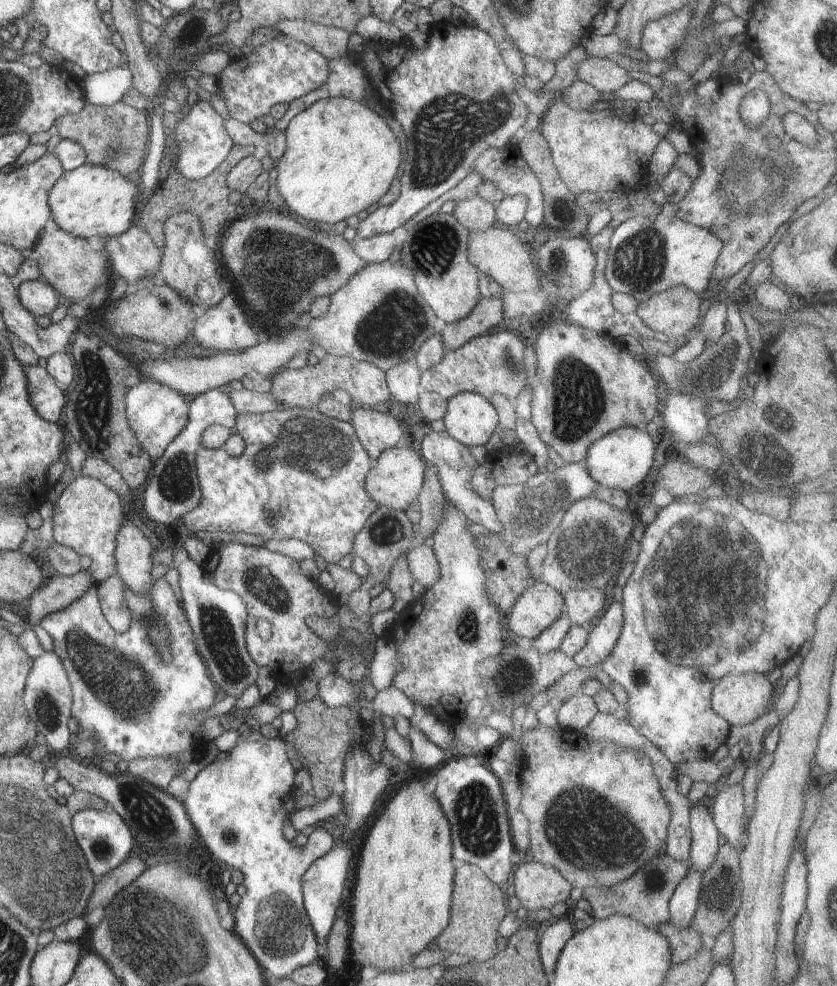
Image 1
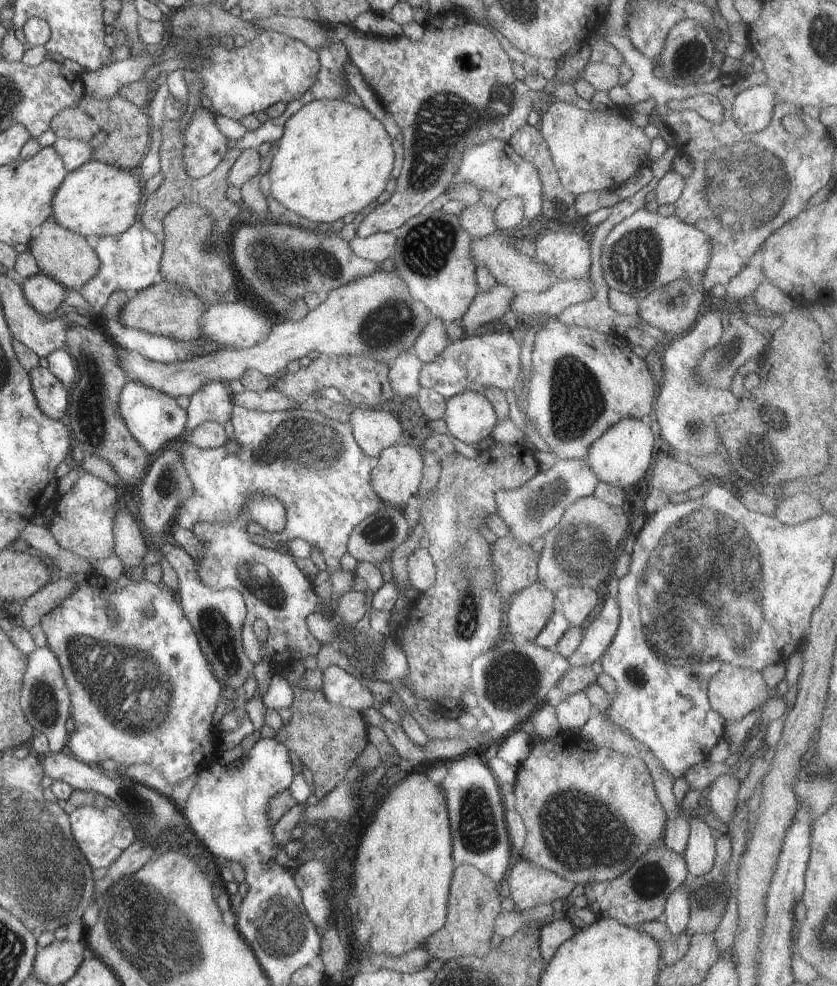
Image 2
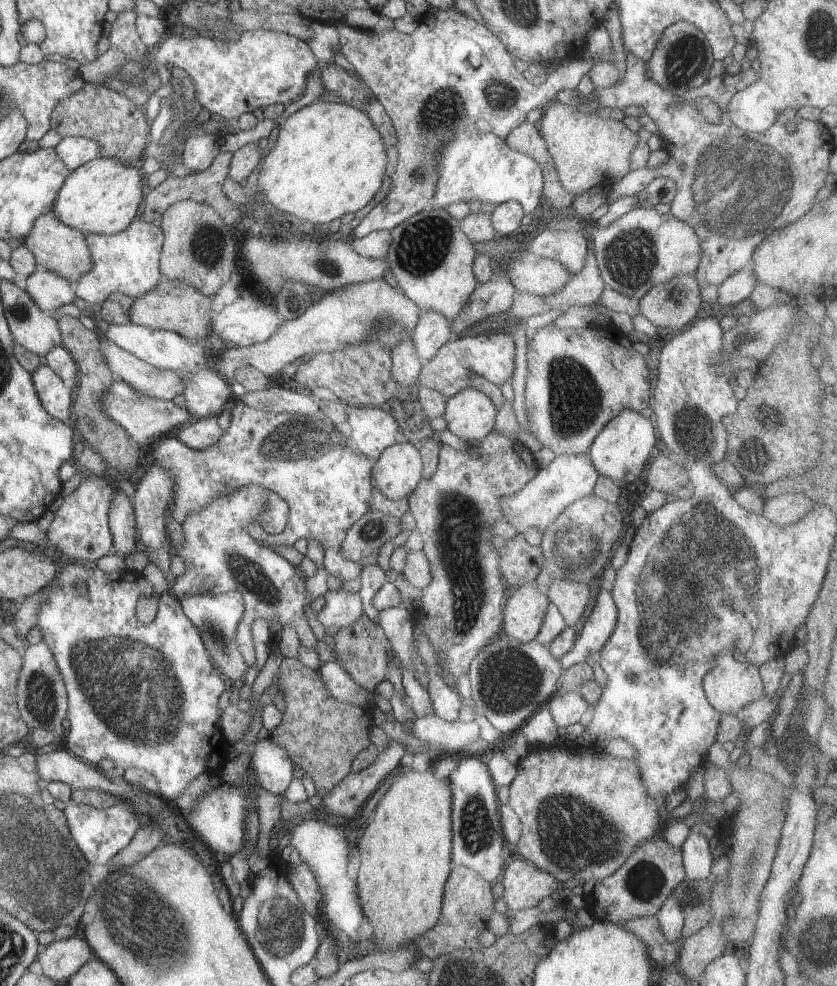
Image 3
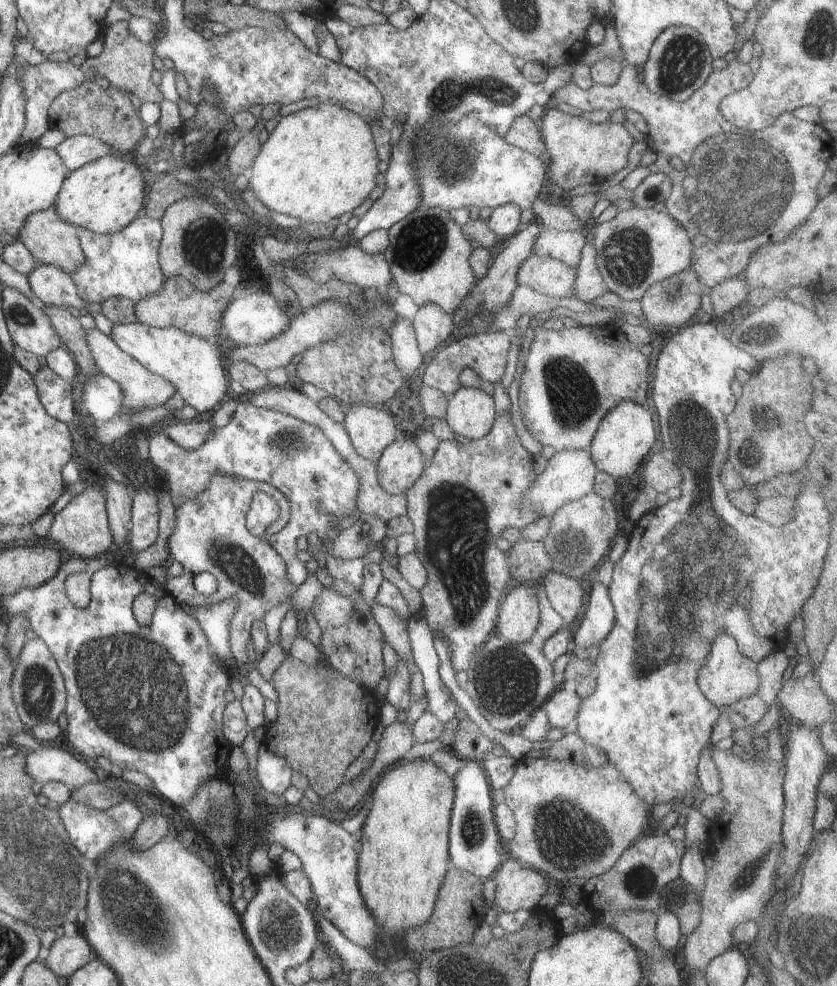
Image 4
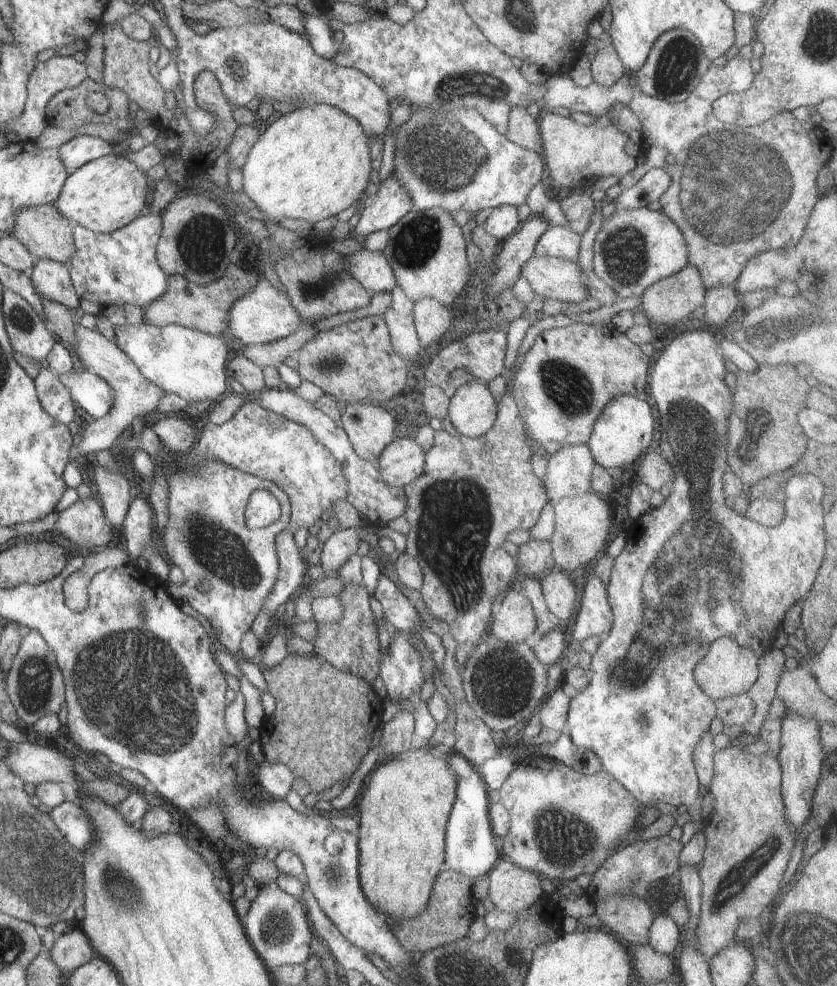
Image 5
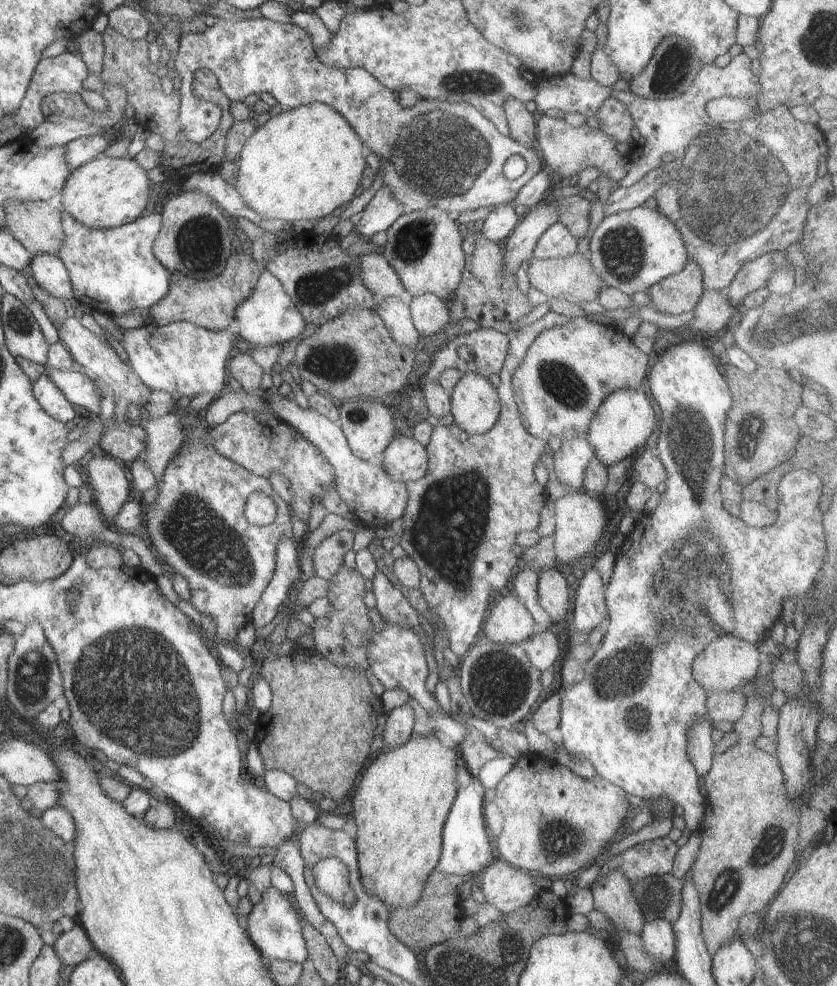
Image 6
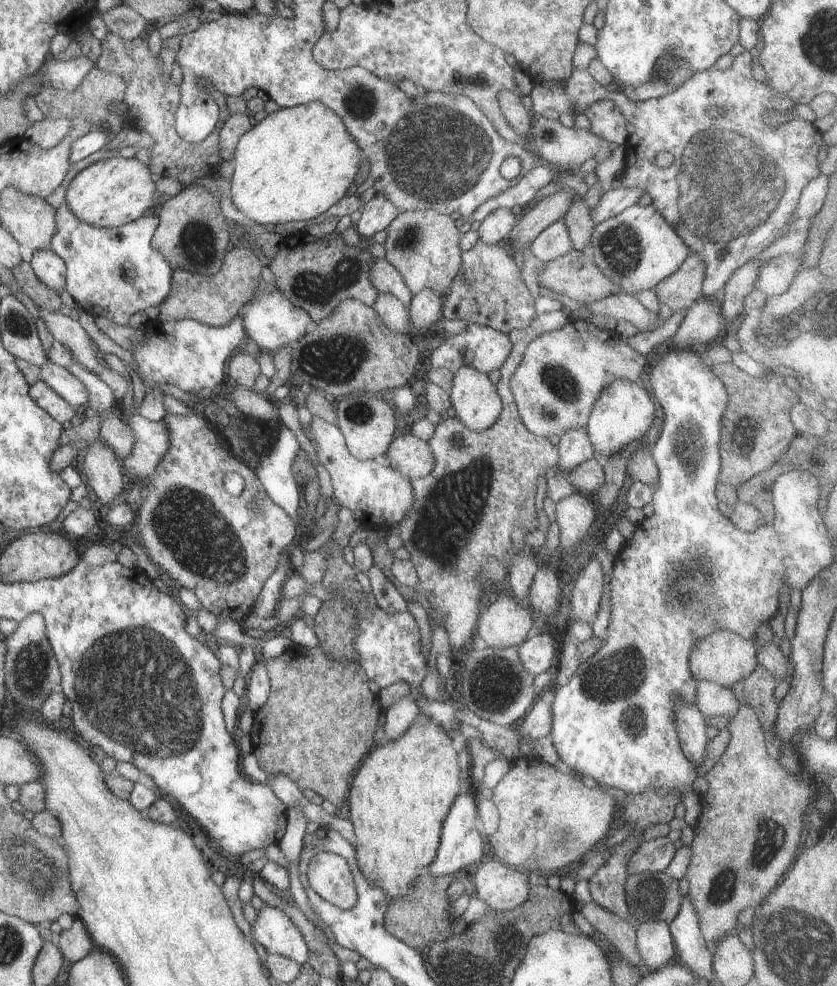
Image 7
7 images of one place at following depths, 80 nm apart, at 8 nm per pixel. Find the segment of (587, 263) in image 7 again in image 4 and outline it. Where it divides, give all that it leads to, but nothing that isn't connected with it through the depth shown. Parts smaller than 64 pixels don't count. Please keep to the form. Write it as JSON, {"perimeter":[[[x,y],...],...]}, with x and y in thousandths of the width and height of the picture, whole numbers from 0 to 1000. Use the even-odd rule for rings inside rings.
{"perimeter":[[[636,256],[619,273],[618,287],[620,290],[632,290],[636,294],[644,296],[645,300],[657,302],[657,308],[659,308],[659,302],[669,303],[686,299],[685,288],[687,285],[687,277],[688,273],[686,271],[681,272],[681,270],[669,266],[667,263],[646,261]]]}

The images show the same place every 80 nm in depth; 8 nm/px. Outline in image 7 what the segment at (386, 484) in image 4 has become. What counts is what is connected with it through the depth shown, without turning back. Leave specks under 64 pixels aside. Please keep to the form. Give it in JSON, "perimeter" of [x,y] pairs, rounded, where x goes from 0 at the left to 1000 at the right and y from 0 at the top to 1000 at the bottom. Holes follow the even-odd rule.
{"perimeter":[[[490,439],[473,442],[460,459],[464,474],[491,488],[516,479],[520,465],[514,451]]]}

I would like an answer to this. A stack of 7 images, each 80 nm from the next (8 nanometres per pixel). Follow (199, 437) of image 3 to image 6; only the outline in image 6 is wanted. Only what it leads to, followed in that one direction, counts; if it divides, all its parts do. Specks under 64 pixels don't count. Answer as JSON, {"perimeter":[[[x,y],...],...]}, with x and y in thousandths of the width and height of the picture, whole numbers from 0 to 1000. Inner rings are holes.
{"perimeter":[[[203,418],[196,422],[177,425],[170,422],[165,426],[174,437],[173,457],[166,465],[171,466],[186,485],[183,495],[170,499],[165,504],[171,512],[182,511],[189,505],[191,489],[200,471],[203,469],[214,454],[219,451],[219,432],[214,427],[214,419]]]}

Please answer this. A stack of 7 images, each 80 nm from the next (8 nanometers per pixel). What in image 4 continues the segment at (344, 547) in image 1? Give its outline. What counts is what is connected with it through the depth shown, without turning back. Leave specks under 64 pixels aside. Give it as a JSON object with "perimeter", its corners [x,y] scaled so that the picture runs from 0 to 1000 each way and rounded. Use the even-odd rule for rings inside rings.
{"perimeter":[[[300,408],[283,410],[277,426],[265,434],[258,433],[249,446],[234,456],[225,456],[210,450],[198,439],[189,438],[177,442],[178,465],[185,479],[195,483],[207,512],[213,514],[221,506],[232,506],[243,498],[246,498],[257,482],[270,482],[292,487],[311,488],[331,495],[345,507],[348,513],[346,527],[342,533],[326,543],[313,542],[313,547],[320,549],[323,554],[341,568],[344,586],[356,595],[367,587],[366,572],[354,565],[354,548],[358,544],[368,544],[375,540],[384,547],[389,546],[389,568],[392,580],[399,588],[410,588],[416,592],[430,597],[435,588],[437,570],[432,567],[409,568],[401,566],[395,559],[398,548],[406,542],[399,538],[405,528],[413,526],[416,521],[429,517],[427,505],[430,495],[430,484],[421,475],[421,472],[409,465],[400,455],[394,445],[385,438],[384,434],[363,428],[357,424],[333,419],[332,417],[318,416],[303,412]]]}

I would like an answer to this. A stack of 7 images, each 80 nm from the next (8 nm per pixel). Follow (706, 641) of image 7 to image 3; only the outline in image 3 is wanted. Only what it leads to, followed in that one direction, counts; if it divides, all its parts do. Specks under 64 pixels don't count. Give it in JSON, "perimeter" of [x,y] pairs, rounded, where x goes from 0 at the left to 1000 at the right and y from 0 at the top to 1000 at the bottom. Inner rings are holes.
{"perimeter":[[[865,657],[853,667],[853,677],[840,688],[845,711],[863,724],[878,725],[897,712],[915,707],[907,676],[878,668],[876,657]]]}

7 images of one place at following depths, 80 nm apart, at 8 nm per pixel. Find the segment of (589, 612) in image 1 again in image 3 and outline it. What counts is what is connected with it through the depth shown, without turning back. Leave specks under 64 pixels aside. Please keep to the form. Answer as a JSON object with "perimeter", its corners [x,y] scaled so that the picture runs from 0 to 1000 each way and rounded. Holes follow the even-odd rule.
{"perimeter":[[[664,587],[658,591],[652,598],[658,612],[674,625],[679,636],[695,637],[699,633],[693,627],[707,609],[704,593]]]}

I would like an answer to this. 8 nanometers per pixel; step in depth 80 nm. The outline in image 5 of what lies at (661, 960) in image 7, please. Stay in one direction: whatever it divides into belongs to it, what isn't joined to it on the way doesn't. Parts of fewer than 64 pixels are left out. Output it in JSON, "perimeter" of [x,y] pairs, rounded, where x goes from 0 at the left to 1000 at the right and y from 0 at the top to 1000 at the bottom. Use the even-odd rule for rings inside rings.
{"perimeter":[[[784,928],[775,941],[775,958],[789,968],[803,970],[815,948],[814,941],[800,928]]]}

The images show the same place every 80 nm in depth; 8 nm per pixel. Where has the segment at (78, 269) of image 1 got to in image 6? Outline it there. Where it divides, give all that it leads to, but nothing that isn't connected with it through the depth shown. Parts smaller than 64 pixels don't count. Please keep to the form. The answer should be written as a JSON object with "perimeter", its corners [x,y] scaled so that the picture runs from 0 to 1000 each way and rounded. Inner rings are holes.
{"perimeter":[[[7,204],[7,227],[5,233],[13,236],[38,260],[62,259],[69,260],[78,247],[78,233],[74,216],[56,204],[38,204],[35,206],[24,204]]]}

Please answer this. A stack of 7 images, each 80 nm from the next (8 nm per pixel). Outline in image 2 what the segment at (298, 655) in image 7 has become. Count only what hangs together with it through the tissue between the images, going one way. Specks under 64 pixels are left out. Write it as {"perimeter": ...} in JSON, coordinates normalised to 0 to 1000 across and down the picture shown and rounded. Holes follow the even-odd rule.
{"perimeter":[[[349,670],[337,680],[337,686],[349,696],[352,707],[348,715],[350,724],[346,732],[331,740],[327,748],[346,763],[355,765],[361,775],[375,783],[378,799],[373,803],[384,810],[409,795],[415,783],[422,781],[425,769],[440,755],[440,734],[432,730],[429,721],[397,714],[384,700],[373,702],[358,698],[355,693],[364,682],[361,670]]]}

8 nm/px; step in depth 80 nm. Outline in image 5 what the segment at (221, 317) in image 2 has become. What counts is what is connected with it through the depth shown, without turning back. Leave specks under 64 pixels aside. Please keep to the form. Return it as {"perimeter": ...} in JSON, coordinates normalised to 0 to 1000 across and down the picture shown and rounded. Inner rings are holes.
{"perimeter":[[[311,280],[307,289],[286,302],[274,314],[270,338],[277,339],[294,350],[313,350],[348,340],[361,327],[356,315],[349,310],[345,300],[324,290],[315,280]]]}

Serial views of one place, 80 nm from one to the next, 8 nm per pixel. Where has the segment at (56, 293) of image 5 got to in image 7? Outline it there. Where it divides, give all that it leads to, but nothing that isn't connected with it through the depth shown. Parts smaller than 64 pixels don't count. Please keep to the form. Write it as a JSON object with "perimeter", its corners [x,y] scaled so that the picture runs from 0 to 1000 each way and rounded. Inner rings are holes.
{"perimeter":[[[41,255],[35,267],[48,286],[51,286],[57,292],[68,297],[78,293],[80,272],[76,264],[65,255]]]}

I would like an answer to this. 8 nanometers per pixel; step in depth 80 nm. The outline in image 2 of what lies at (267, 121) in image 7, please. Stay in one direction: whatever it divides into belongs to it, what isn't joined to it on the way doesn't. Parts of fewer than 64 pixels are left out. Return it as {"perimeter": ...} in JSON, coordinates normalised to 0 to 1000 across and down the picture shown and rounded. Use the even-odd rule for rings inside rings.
{"perimeter":[[[380,100],[364,105],[356,114],[352,114],[339,127],[339,136],[332,143],[333,150],[327,154],[325,166],[323,168],[323,183],[325,201],[330,201],[335,207],[338,207],[344,213],[354,215],[360,221],[381,225],[382,228],[392,229],[413,217],[427,217],[435,213],[442,205],[447,205],[461,191],[461,187],[468,181],[467,174],[472,167],[472,152],[468,139],[460,133],[459,127],[441,112],[435,109],[427,109],[419,104],[411,103],[409,100]]]}

